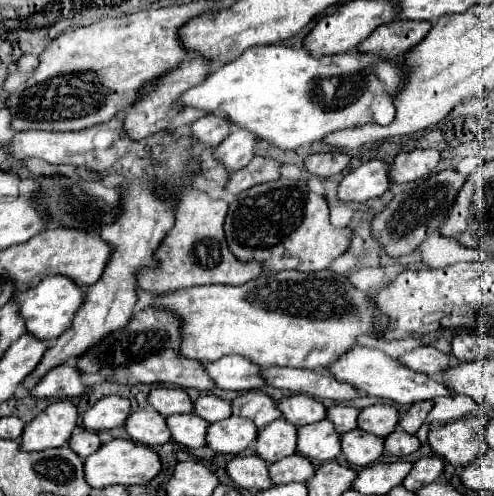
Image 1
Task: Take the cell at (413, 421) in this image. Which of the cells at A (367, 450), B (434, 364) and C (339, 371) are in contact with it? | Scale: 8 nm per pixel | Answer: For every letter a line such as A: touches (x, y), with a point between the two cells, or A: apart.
A: apart
B: apart
C: touches (422, 401)

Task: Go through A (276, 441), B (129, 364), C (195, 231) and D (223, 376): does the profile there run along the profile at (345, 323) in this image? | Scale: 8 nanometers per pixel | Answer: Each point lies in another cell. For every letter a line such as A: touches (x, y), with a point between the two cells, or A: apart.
A: apart
B: touches (180, 331)
C: touches (215, 284)
D: touches (236, 354)

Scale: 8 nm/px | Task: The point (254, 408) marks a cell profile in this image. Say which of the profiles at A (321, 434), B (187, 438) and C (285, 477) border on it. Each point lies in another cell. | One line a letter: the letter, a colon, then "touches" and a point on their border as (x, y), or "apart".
A: apart
B: apart
C: apart

